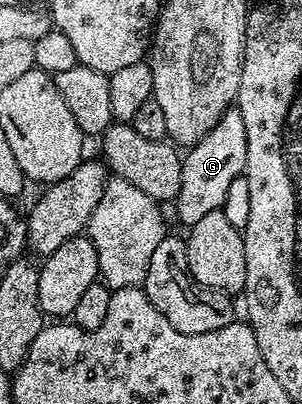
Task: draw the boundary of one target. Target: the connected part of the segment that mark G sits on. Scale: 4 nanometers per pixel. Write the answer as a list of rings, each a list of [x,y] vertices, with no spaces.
[[[231,105],[216,121],[216,125],[198,143],[185,152],[182,160],[182,191],[176,200],[178,219],[183,225],[200,221],[207,213],[220,211],[228,197],[228,188],[246,169],[246,138],[244,117]]]

